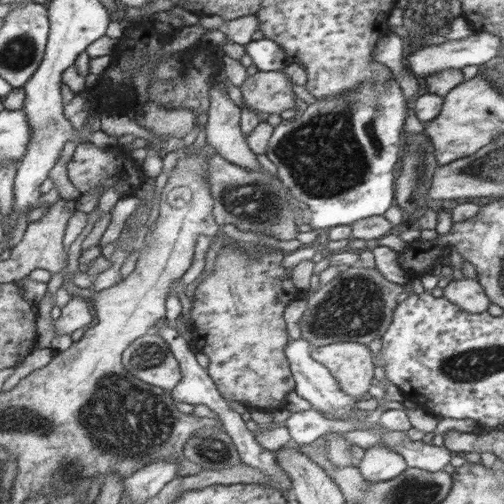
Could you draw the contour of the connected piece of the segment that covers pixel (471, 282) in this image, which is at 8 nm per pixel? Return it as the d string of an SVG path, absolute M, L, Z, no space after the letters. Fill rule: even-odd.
M464 277L459 280L450 280L443 289L443 296L462 310L474 314L486 312L491 304L491 300L486 296L483 286L474 278Z

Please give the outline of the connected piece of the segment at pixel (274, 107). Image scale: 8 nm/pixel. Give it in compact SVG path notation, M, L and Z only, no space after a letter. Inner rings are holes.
M280 71L256 72L241 86L243 102L250 109L289 117L297 113L291 83Z

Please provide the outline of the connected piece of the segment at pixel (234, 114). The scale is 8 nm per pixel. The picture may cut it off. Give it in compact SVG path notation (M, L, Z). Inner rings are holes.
M216 85L211 89L210 97L205 129L207 142L214 148L215 154L242 168L248 168L250 172L262 170L257 155L250 149L240 128L241 108Z

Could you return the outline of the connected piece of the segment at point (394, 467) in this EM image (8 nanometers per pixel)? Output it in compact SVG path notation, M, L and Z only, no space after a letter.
M384 446L366 448L362 460L356 464L362 478L368 484L392 480L407 469L406 457L396 450L392 451Z

